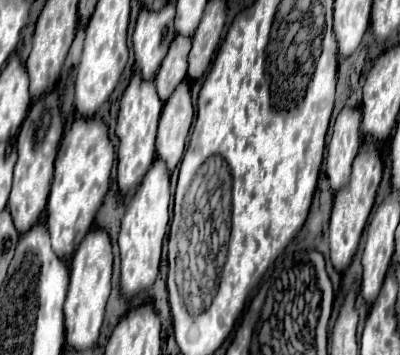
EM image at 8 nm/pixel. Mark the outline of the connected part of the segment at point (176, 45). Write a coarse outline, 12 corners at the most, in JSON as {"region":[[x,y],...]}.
{"region":[[176,36],[154,80],[162,102],[186,80],[192,40]]}

